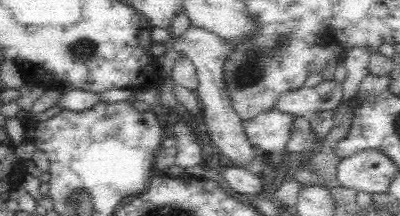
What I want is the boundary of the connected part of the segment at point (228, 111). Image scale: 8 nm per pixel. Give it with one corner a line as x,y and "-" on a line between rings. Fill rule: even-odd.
189,23
189,27
181,36
173,36
175,41
171,48
179,52
180,57
187,57
195,67
198,76
198,87
195,94
199,94
201,100
201,114
204,115
207,132
211,141
215,143
215,148
223,156
227,156
235,166
242,166
251,162
255,156
263,157
264,153
255,148
247,138
241,119
237,117
237,113
233,110
231,99
227,96
225,91
225,82
223,82
223,62
229,54
229,46
221,37
216,36
215,33
207,31
195,24

